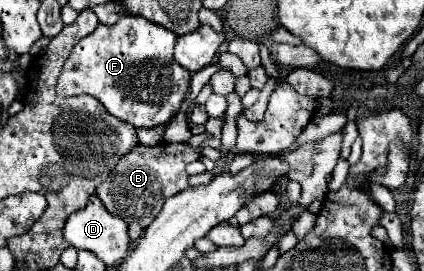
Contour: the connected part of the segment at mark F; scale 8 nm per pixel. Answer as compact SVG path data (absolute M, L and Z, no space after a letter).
M123 16L113 26L99 24L93 34L71 50L57 80L59 96L89 94L97 98L109 114L135 128L155 128L167 124L181 108L189 92L191 74L173 60L177 36L143 16Z

